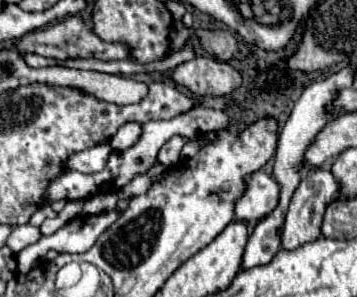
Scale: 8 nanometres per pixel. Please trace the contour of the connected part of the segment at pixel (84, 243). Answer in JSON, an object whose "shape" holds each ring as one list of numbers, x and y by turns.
{"shape":[[109,211,101,215,79,215,73,221,65,223,57,233,49,237,41,237,37,243,29,245,17,255,17,271,29,273,31,265,45,257,47,251,57,253,85,253,97,241,97,237,121,217,121,211]]}

